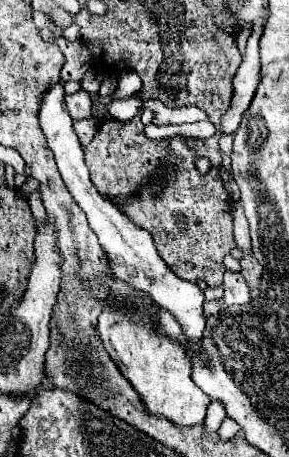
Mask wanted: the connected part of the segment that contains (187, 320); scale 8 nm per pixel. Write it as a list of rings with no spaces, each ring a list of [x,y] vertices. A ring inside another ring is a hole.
[[[52,85],[52,89],[48,89],[48,93],[44,93],[44,101],[40,105],[40,127],[42,127],[42,131],[48,139],[48,145],[56,157],[58,171],[60,171],[68,191],[72,193],[72,197],[76,199],[80,209],[86,213],[92,231],[100,239],[100,245],[108,257],[112,273],[126,285],[132,285],[134,289],[146,293],[152,301],[156,301],[166,311],[170,311],[176,317],[176,321],[180,323],[190,347],[194,351],[200,351],[202,349],[202,333],[206,327],[206,317],[204,317],[204,309],[202,309],[202,303],[204,303],[202,289],[196,283],[184,281],[178,275],[174,275],[168,269],[168,265],[162,261],[162,257],[158,255],[150,233],[136,227],[128,217],[124,217],[122,211],[118,211],[110,201],[102,199],[100,193],[96,193],[96,189],[88,177],[80,141],[78,141],[76,133],[72,131],[72,119],[64,105],[64,87],[62,85]]]

